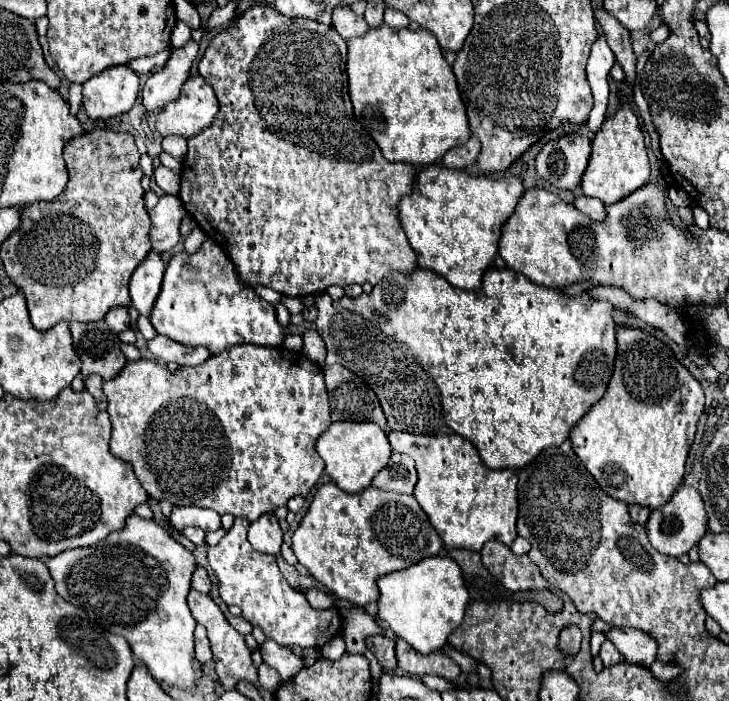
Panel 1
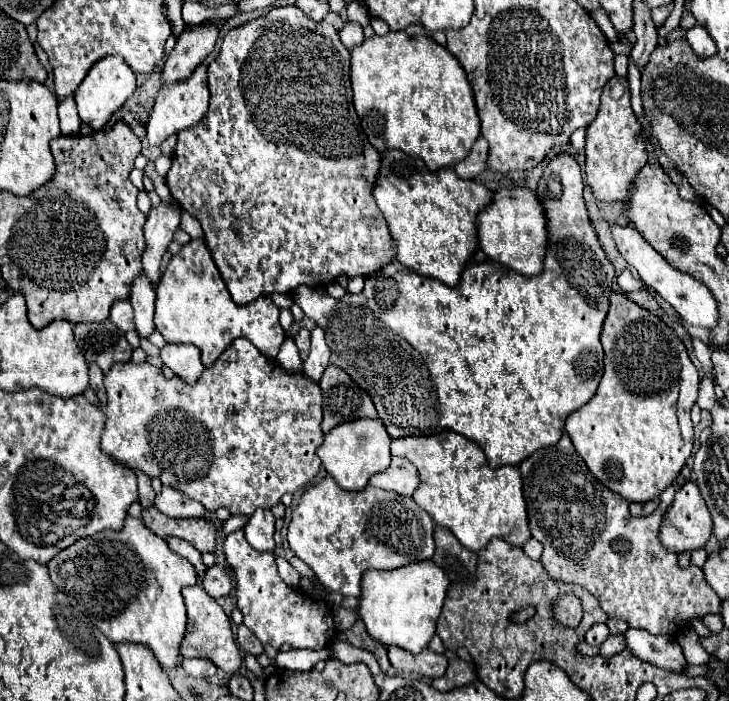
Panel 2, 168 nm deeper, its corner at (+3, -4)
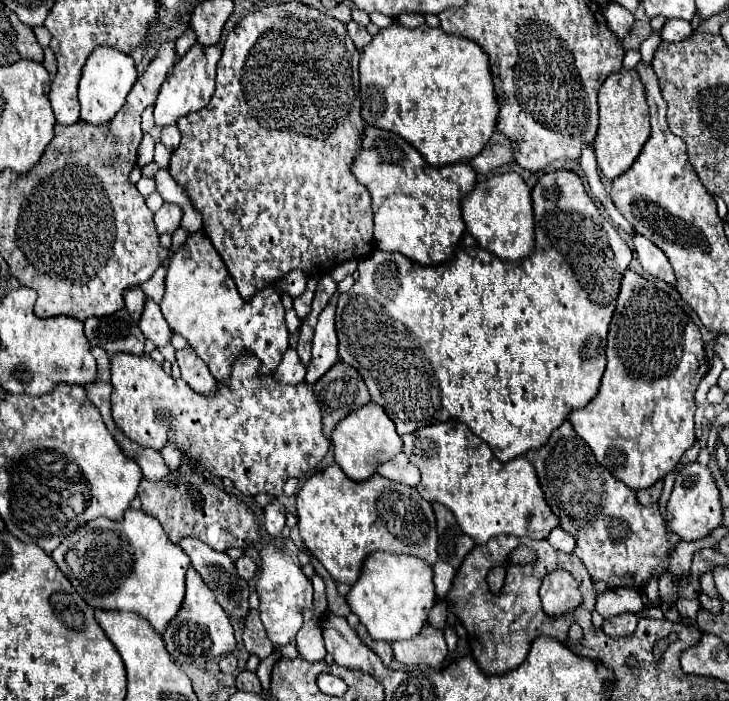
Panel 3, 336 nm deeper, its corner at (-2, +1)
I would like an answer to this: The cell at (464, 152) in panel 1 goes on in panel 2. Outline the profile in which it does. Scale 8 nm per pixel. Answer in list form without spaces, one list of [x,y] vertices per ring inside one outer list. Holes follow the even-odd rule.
[[[478,137],[472,151],[468,153],[468,157],[454,165],[456,175],[466,177],[466,179],[478,177],[480,173],[486,171],[486,157],[488,157],[488,141],[484,137]]]

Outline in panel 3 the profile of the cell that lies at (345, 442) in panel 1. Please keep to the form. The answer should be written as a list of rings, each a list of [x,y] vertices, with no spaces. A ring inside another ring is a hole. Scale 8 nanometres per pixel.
[[[369,402],[367,406],[351,412],[347,418],[343,418],[337,428],[331,434],[335,462],[341,466],[341,470],[351,480],[367,480],[375,474],[377,466],[383,462],[389,462],[395,458],[395,454],[401,452],[401,438],[395,432],[395,424],[391,418],[383,412],[381,406],[375,406],[375,402]]]

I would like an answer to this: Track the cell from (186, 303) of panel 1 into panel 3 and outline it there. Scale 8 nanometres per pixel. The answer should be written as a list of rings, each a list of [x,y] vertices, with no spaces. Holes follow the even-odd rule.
[[[203,230],[189,234],[187,242],[171,256],[165,276],[165,296],[159,306],[171,330],[189,342],[219,382],[229,378],[233,358],[243,350],[257,354],[263,362],[263,372],[271,372],[281,364],[289,348],[289,330],[285,326],[285,308],[279,292],[267,286],[257,292],[257,296],[243,300]]]

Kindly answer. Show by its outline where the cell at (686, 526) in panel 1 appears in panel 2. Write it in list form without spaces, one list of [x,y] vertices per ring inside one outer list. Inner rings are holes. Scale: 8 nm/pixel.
[[[686,481],[676,491],[676,501],[668,507],[660,539],[674,553],[694,551],[706,545],[712,537],[712,515],[702,501],[700,489],[694,481]]]

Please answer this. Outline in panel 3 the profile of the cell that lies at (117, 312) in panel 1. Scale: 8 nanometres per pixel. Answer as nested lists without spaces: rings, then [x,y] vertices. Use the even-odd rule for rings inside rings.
[[[139,286],[129,288],[123,292],[123,300],[125,300],[125,310],[131,314],[131,318],[135,318],[135,322],[139,322],[143,312],[143,302],[145,302],[143,290]]]

